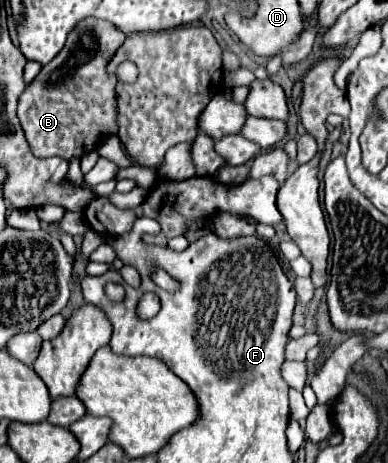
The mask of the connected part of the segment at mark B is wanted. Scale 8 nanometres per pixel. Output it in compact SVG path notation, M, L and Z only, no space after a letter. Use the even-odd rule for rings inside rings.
M95 17L81 19L75 25L75 29L69 33L65 47L59 51L59 55L51 63L43 65L41 73L33 79L31 85L27 85L27 89L19 97L17 117L35 157L47 159L57 155L69 161L71 157L81 157L83 153L97 149L97 145L101 145L103 139L117 135L117 109L115 91L113 91L115 83L113 79L109 79L105 65L111 61L111 57L123 45L125 39L127 35L121 33L117 27L113 27L109 21Z

